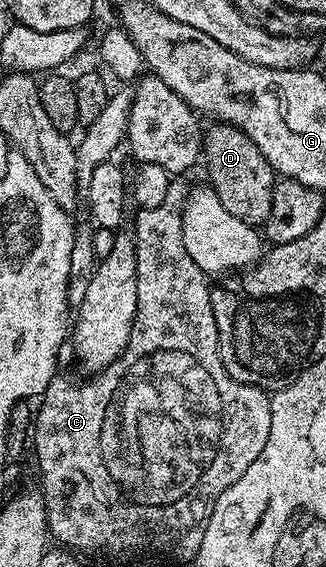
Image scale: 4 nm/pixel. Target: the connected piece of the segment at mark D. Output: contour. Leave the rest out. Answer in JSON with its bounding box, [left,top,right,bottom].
[204,124,275,224]

